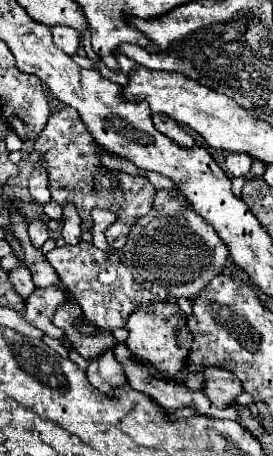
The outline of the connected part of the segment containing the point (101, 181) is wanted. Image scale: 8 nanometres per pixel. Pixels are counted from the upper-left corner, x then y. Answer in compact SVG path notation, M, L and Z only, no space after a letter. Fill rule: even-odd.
M63 107L59 113L53 113L45 125L45 129L41 131L39 139L33 145L33 153L29 153L31 165L37 167L39 157L43 155L43 167L49 173L49 189L53 199L59 205L65 205L67 201L75 203L83 225L81 227L91 227L93 219L91 219L91 209L99 207L99 209L109 209L113 213L117 213L117 223L113 223L107 231L107 243L113 249L121 249L127 241L129 229L133 225L133 221L137 217L141 217L141 213L147 213L153 205L153 197L155 197L155 187L149 183L149 179L145 177L131 177L127 173L119 173L119 171L111 171L107 167L101 165L101 155L99 155L99 147L93 141L93 137L87 133L79 113L73 107ZM111 181L119 183L117 189L111 187Z

